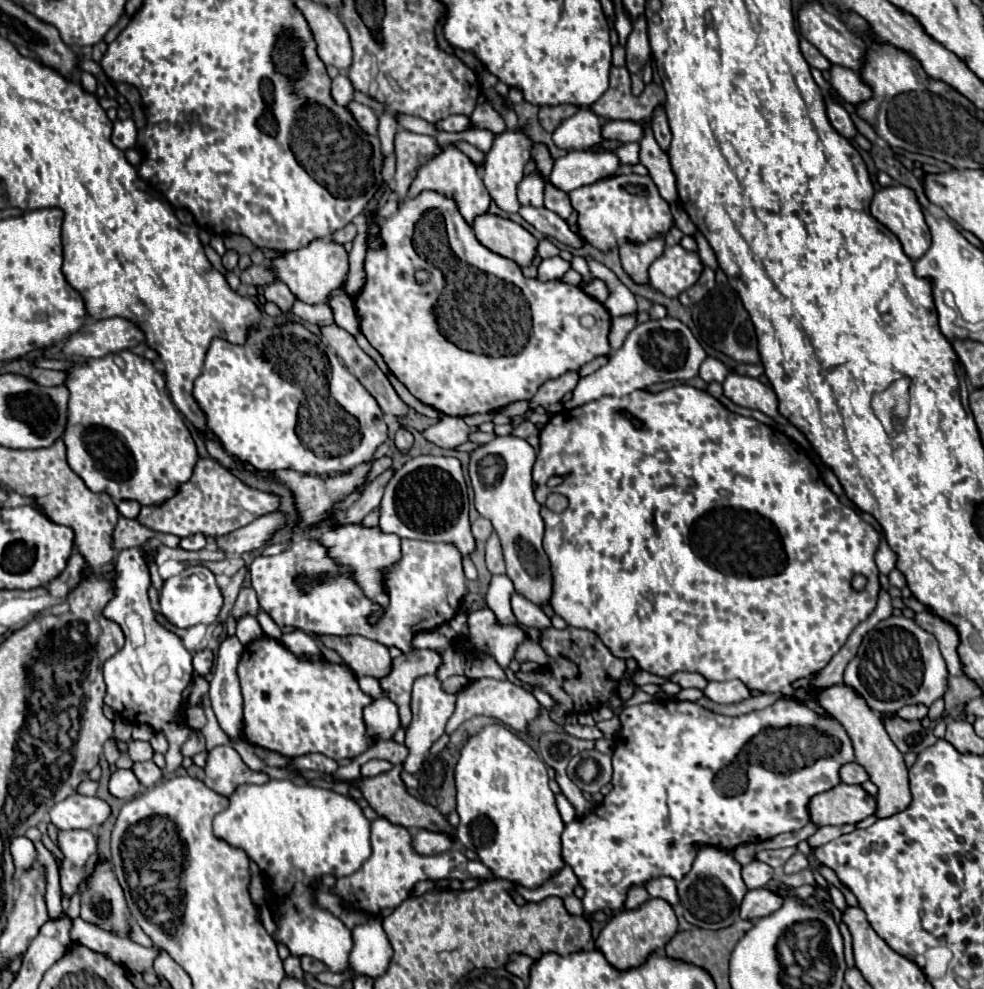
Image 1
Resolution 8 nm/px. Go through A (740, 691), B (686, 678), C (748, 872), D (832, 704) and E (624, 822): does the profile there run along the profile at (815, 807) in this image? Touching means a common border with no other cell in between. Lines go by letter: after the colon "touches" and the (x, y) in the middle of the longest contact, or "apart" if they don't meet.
A: apart
B: apart
C: apart
D: touches (876, 806)
E: touches (817, 794)

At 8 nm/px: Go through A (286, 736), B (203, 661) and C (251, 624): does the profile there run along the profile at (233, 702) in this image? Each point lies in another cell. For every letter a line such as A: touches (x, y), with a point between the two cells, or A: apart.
A: touches (241, 695)
B: touches (214, 660)
C: touches (239, 640)

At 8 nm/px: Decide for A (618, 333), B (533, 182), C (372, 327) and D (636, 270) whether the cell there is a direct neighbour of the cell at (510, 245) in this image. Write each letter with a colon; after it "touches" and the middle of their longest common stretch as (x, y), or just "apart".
A: apart
B: apart
C: touches (493, 251)
D: apart

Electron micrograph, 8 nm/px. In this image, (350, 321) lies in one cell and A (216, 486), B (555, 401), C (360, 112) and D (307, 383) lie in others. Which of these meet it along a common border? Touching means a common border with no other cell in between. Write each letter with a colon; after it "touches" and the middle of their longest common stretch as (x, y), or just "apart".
A: apart
B: apart
C: apart
D: apart

